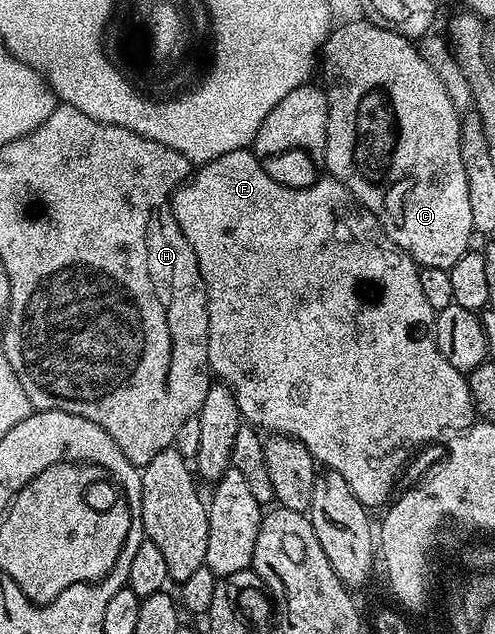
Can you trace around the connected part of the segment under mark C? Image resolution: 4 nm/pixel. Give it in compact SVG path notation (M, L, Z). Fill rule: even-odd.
M369 20L335 25L326 37L320 51L320 74L326 77L324 89L328 100L328 144L326 145L325 169L329 177L341 182L354 195L359 206L370 211L378 218L382 230L400 249L419 267L444 268L449 270L460 256L471 249L470 238L475 237L472 224L472 204L468 204L468 176L464 176L464 160L460 160L460 128L462 119L460 111L448 100L448 92L444 92L444 84L440 84L440 76L424 64L424 56L420 56L417 45L411 39L400 36L388 28L380 28Z

